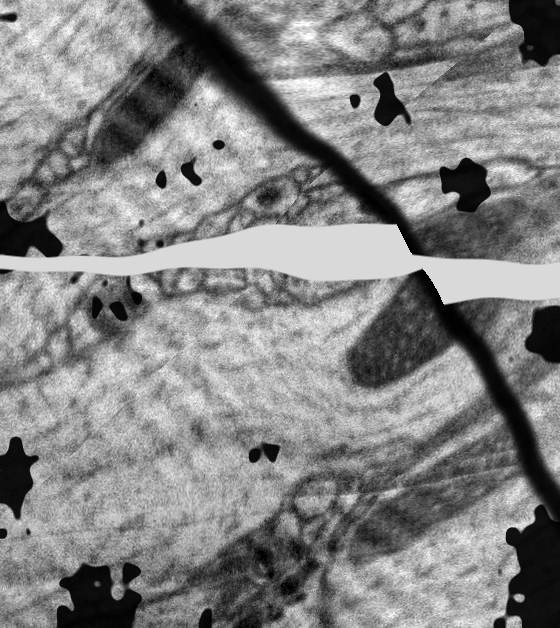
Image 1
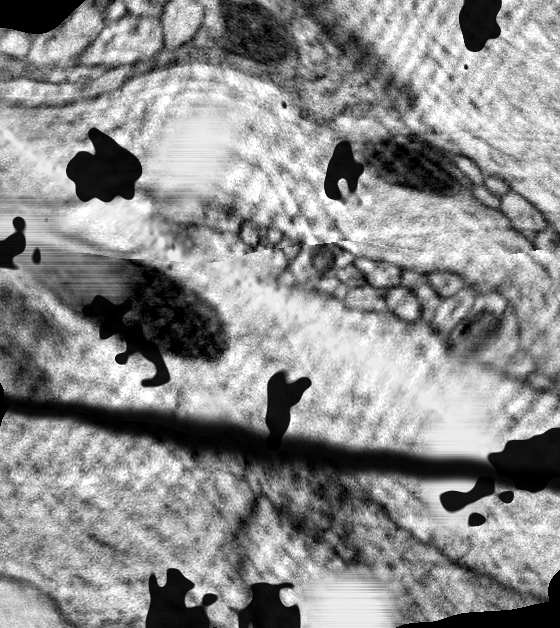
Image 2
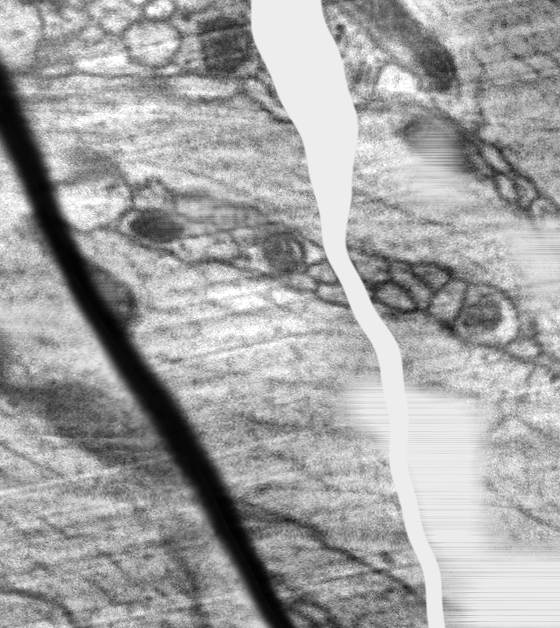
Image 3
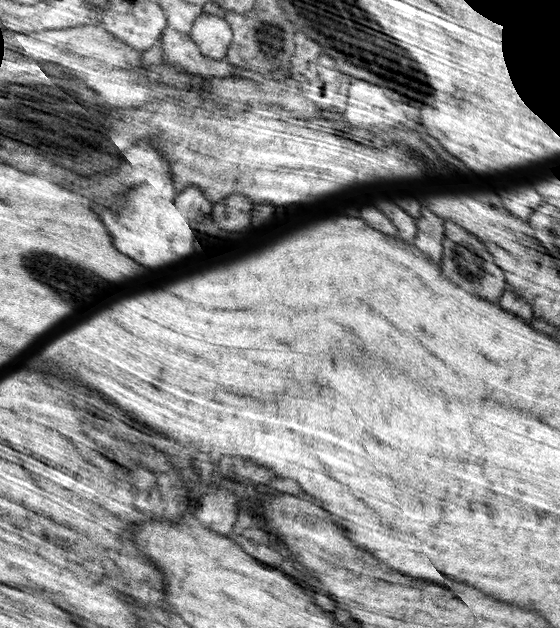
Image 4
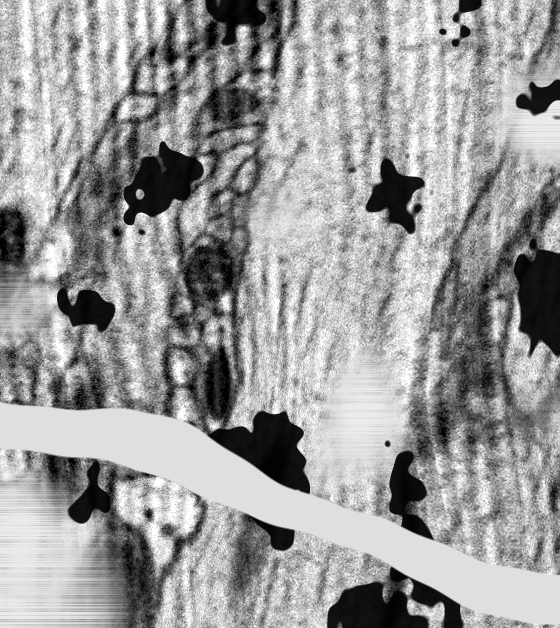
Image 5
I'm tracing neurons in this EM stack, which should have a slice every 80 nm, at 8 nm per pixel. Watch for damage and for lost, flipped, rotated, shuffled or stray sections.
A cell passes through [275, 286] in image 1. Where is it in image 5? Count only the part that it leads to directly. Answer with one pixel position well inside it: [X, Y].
[210, 273]

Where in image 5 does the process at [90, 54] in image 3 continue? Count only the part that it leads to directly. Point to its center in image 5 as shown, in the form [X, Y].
[58, 333]

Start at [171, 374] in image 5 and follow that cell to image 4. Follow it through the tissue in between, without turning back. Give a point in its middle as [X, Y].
[236, 211]

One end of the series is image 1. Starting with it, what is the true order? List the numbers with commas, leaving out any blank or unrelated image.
1, 2, 3, 4, 5

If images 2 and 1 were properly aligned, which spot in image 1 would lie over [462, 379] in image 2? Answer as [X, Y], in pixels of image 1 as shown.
[113, 347]

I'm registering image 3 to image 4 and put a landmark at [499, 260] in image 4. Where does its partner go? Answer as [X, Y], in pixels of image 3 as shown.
[518, 300]

